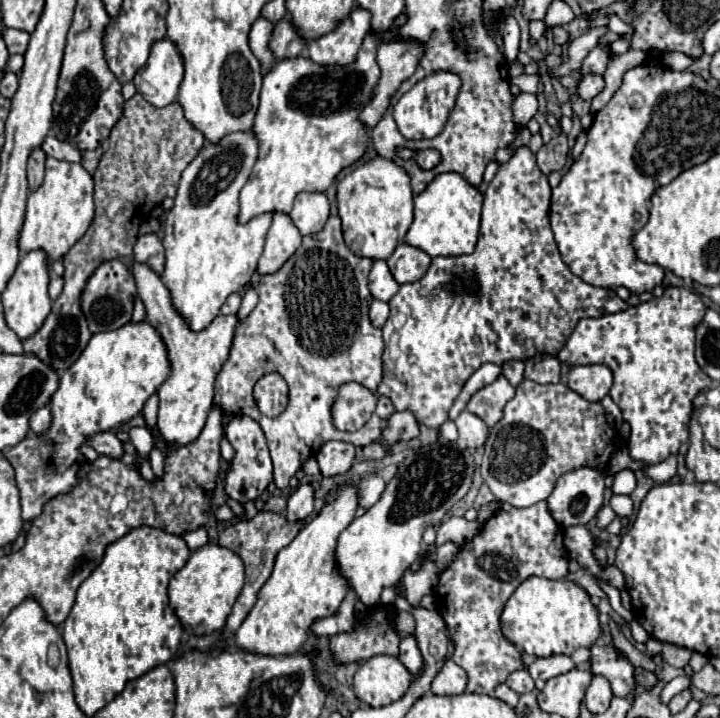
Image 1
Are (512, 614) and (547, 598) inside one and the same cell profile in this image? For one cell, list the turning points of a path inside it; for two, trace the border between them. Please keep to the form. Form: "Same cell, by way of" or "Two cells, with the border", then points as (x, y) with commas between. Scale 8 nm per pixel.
Same cell, by way of (517, 617)

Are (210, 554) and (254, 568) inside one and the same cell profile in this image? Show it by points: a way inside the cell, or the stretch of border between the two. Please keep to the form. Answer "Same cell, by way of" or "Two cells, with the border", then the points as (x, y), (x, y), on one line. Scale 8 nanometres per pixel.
Two cells, with the border (218, 544), (237, 553), (244, 563), (244, 587), (237, 602), (234, 604), (232, 613), (227, 619), (224, 630)

